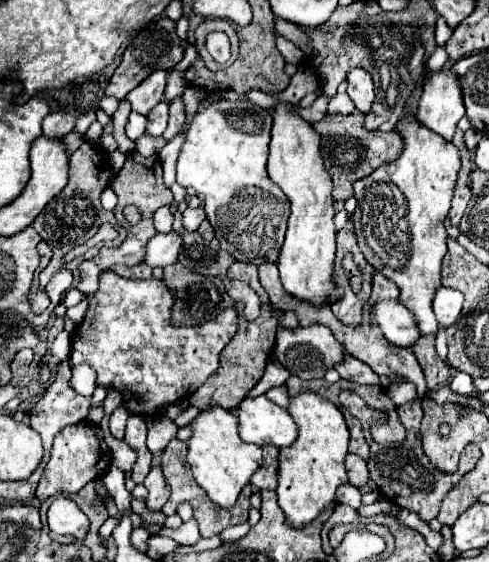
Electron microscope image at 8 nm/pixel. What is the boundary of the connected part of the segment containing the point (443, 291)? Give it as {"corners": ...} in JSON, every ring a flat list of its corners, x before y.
{"corners":[[439,285,433,297,433,311,441,327,449,327,457,321,463,305,463,293,451,287]]}

